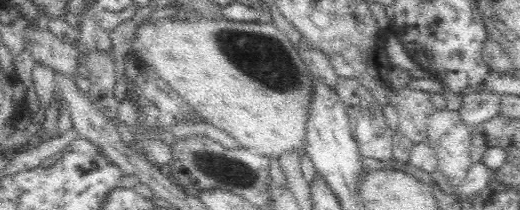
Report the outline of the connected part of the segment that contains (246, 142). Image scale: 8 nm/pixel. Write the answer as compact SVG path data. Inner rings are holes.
M166 17L160 19L156 23L148 23L144 20L140 22L135 30L135 36L133 36L133 44L131 51L135 52L142 63L145 63L145 67L153 67L157 75L159 75L177 94L183 97L183 100L197 111L202 117L204 122L210 122L213 126L224 130L233 137L235 142L239 142L241 147L251 149L255 153L261 156L266 156L268 159L273 157L276 160L285 154L285 152L291 152L298 148L301 152L301 156L305 153L303 146L305 145L305 120L309 114L309 104L311 104L311 90L313 90L313 73L309 71L309 68L305 66L301 56L299 56L299 45L293 45L287 36L283 33L283 30L277 29L273 22L264 23L260 21L255 22L237 22L223 19L205 19L205 18L193 18L192 20L175 20L173 17Z

